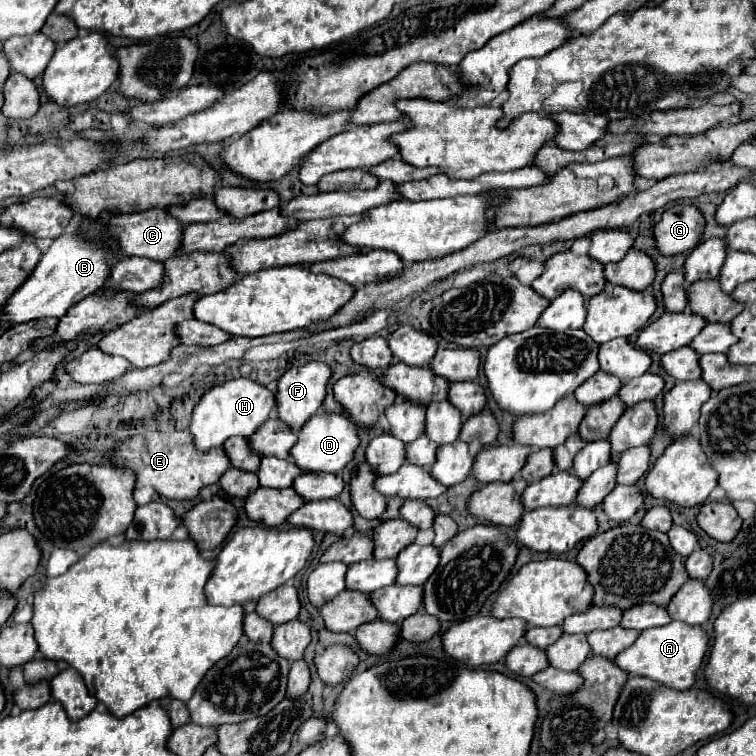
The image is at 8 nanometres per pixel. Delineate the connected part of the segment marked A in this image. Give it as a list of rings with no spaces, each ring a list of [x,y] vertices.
[[[671,621],[669,625],[641,631],[637,641],[615,657],[615,663],[629,675],[655,679],[657,683],[669,689],[685,691],[695,683],[695,673],[703,663],[703,657],[707,653],[707,643],[709,637],[701,627],[691,627],[687,623]]]

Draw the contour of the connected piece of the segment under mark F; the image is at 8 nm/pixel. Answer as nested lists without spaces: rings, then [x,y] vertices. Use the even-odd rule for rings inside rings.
[[[311,361],[307,365],[293,367],[293,369],[285,371],[277,379],[277,393],[275,393],[275,397],[277,397],[277,417],[283,423],[287,423],[291,429],[299,431],[303,427],[303,423],[321,407],[329,377],[331,377],[329,365],[317,363],[317,361]]]

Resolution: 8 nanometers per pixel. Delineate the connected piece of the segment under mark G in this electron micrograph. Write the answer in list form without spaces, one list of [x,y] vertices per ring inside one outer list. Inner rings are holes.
[[[675,205],[667,209],[653,227],[655,247],[661,255],[679,255],[691,251],[703,235],[705,219],[693,205]]]

